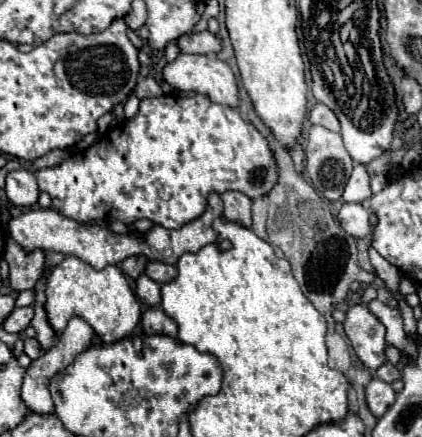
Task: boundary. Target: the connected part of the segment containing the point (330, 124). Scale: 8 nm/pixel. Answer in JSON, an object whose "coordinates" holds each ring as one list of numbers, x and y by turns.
{"coordinates":[[315,104,313,110,309,112,309,122,311,124,319,124,319,126,325,126,333,132,339,132,341,130,341,124,337,120,337,116,333,114,333,110,329,110,325,104]]}

